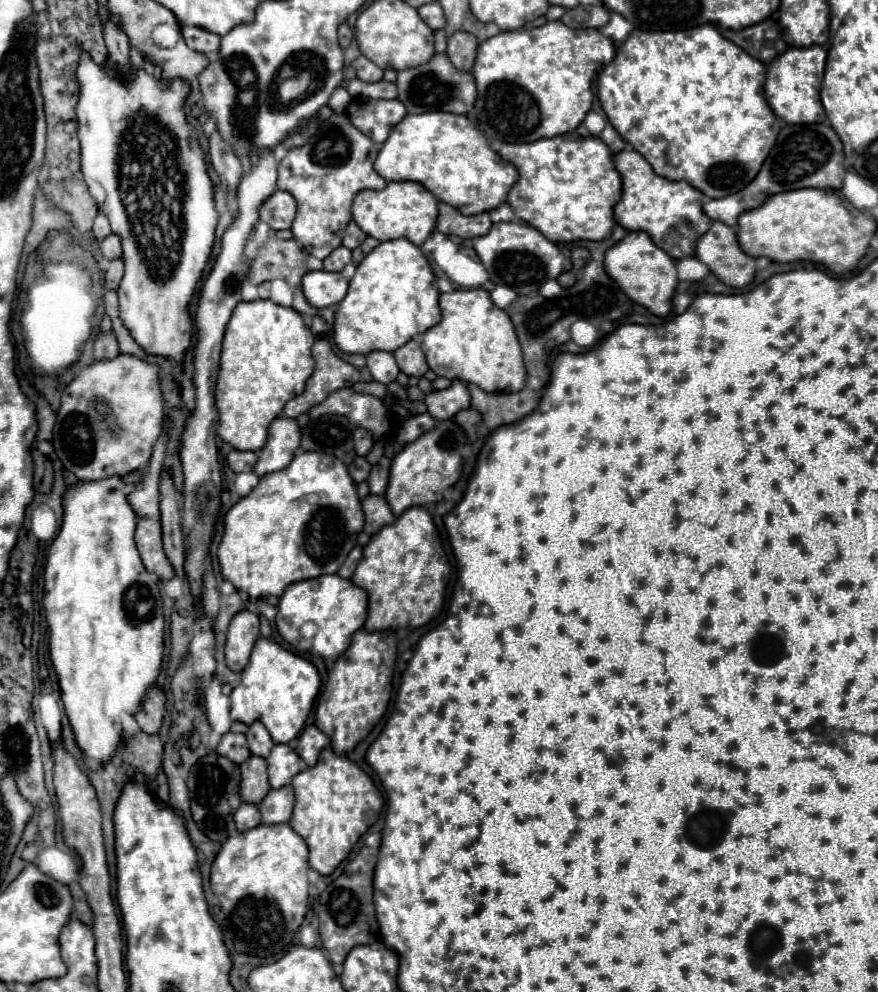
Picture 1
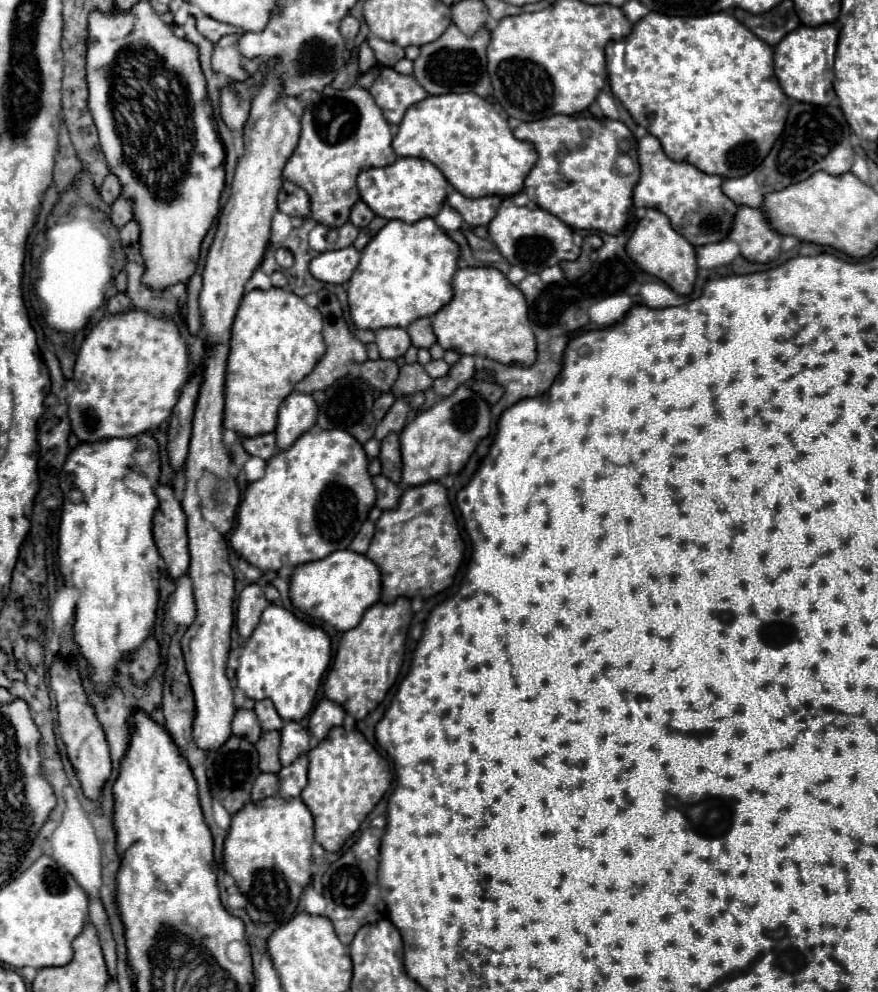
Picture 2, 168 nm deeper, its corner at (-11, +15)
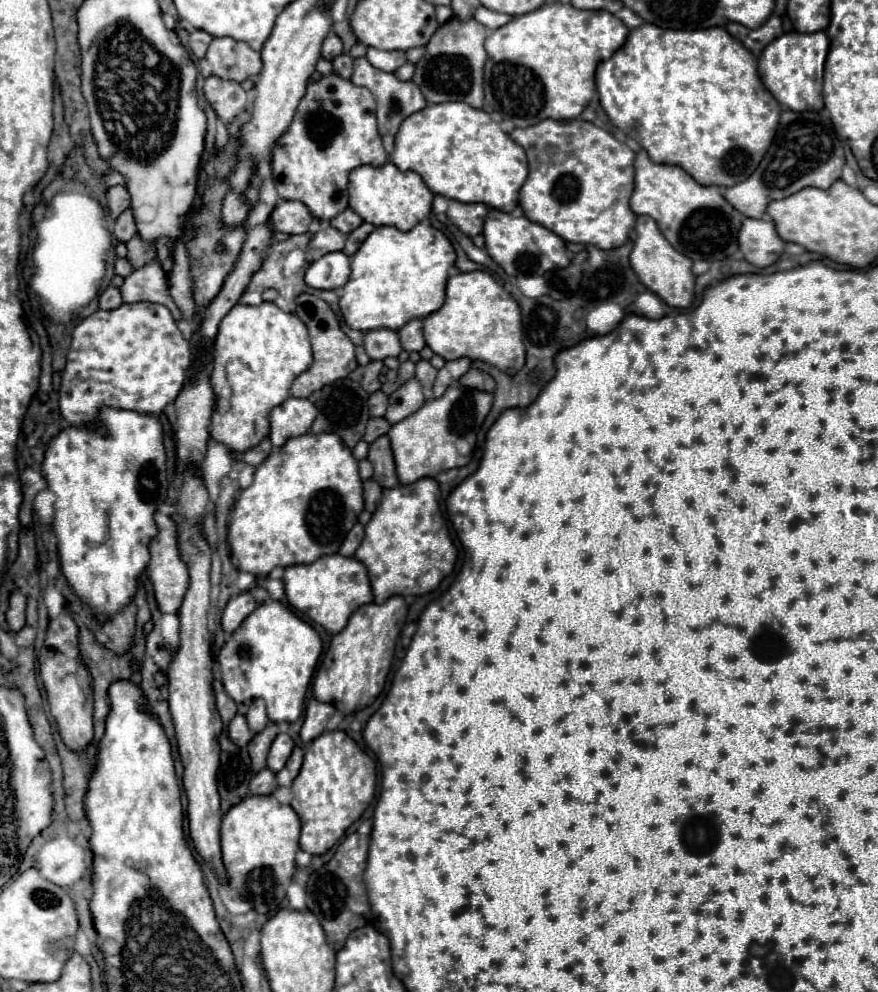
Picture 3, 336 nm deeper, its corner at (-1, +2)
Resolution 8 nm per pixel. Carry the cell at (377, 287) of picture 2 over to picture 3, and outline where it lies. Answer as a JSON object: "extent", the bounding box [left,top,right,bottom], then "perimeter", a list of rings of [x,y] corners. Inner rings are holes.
{"extent":[339,222,455,332],"perimeter":[[[425,222],[409,232],[393,226],[377,228],[351,258],[351,276],[339,298],[345,324],[361,332],[381,328],[399,330],[413,318],[437,312],[445,302],[445,284],[453,264],[455,250],[451,242]]]}

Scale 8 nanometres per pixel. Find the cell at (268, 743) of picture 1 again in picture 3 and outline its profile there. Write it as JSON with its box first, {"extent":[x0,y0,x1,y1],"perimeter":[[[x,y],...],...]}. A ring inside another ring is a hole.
{"extent":[247,698,269,734],"perimeter":[[[259,698],[253,700],[253,704],[249,706],[249,712],[247,712],[247,724],[249,724],[251,732],[259,734],[267,726],[267,722],[269,722],[269,718],[265,712],[265,702],[261,702]]]}

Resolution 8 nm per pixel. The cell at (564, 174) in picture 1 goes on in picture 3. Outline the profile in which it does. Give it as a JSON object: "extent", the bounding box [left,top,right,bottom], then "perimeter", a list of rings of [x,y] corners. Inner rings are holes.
{"extent":[511,120,635,250],"perimeter":[[[545,120],[529,128],[515,128],[511,140],[525,148],[529,158],[529,176],[519,192],[519,206],[531,222],[541,222],[541,226],[553,230],[565,242],[593,244],[597,248],[609,250],[619,248],[629,238],[635,224],[635,214],[629,208],[629,198],[633,192],[633,158],[635,152],[627,144],[619,142],[603,130],[597,130],[585,120]]]}

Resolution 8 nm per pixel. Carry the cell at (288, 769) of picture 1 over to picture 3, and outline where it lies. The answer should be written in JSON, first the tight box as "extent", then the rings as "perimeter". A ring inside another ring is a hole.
{"extent":[267,734,295,772],"perimeter":[[[279,734],[279,736],[273,740],[273,746],[271,746],[271,750],[269,750],[267,768],[269,768],[271,772],[279,772],[279,770],[285,766],[285,762],[289,760],[293,748],[295,748],[293,738],[291,738],[289,734]]]}

